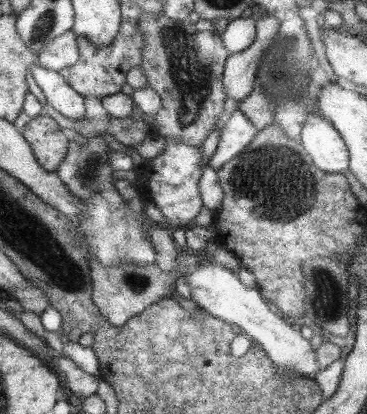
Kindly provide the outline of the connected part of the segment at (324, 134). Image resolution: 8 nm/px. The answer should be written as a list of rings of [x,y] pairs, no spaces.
[[[317,112],[305,118],[303,129],[297,139],[317,169],[325,172],[343,173],[348,169],[348,149],[343,138],[332,123]]]

